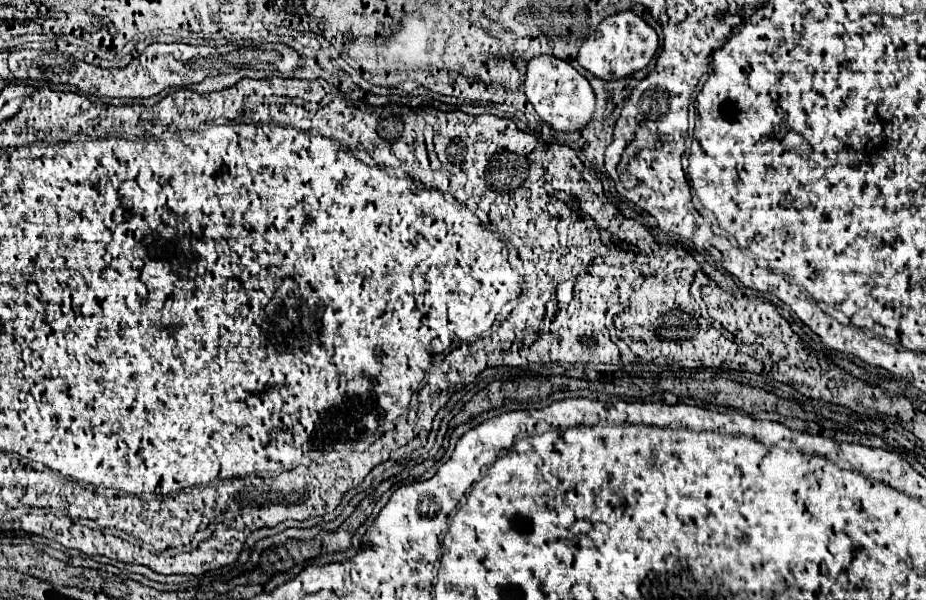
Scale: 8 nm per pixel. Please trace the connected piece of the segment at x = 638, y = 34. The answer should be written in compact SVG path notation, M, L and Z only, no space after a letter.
M619 11L599 23L597 31L581 45L577 61L595 77L605 81L617 81L643 69L653 59L657 47L659 47L657 31L645 19L635 15L633 11Z

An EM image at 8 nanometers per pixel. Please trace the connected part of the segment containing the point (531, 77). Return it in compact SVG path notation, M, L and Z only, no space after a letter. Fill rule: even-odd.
M549 55L531 59L527 65L524 87L527 99L535 107L537 115L545 123L549 123L555 131L569 133L587 127L595 109L595 93L587 83L587 79L577 69L573 69L567 61Z

